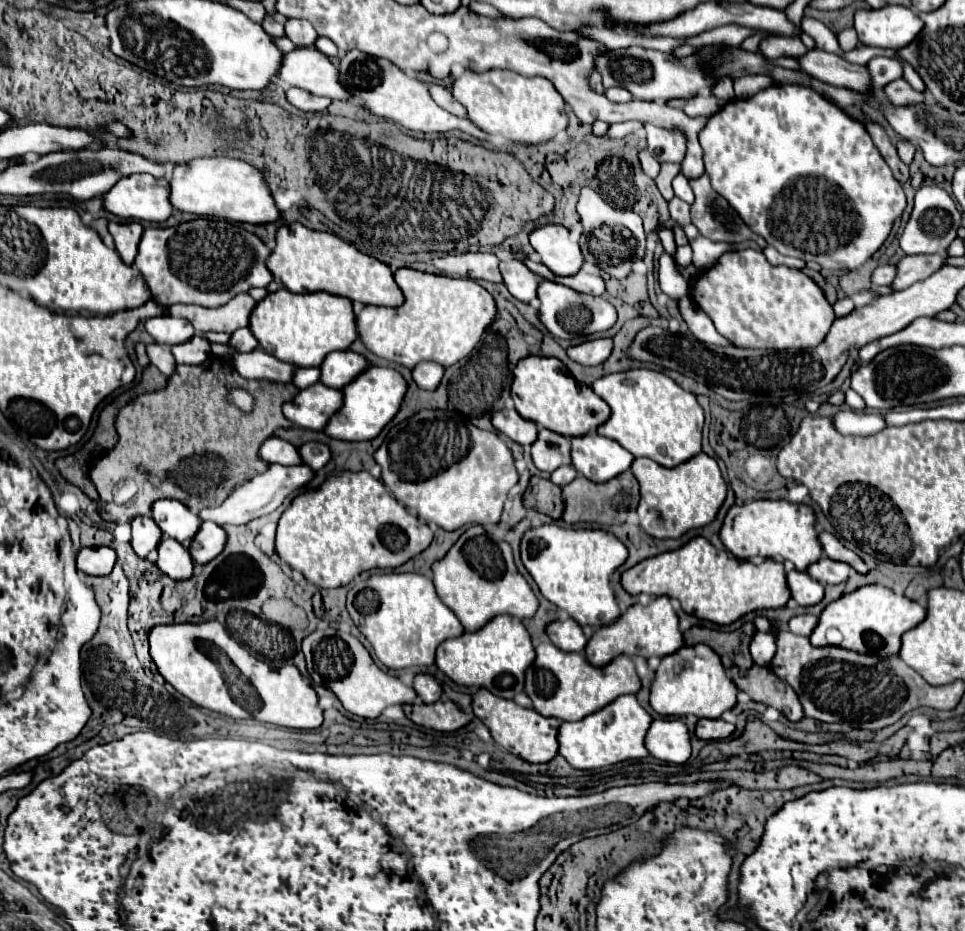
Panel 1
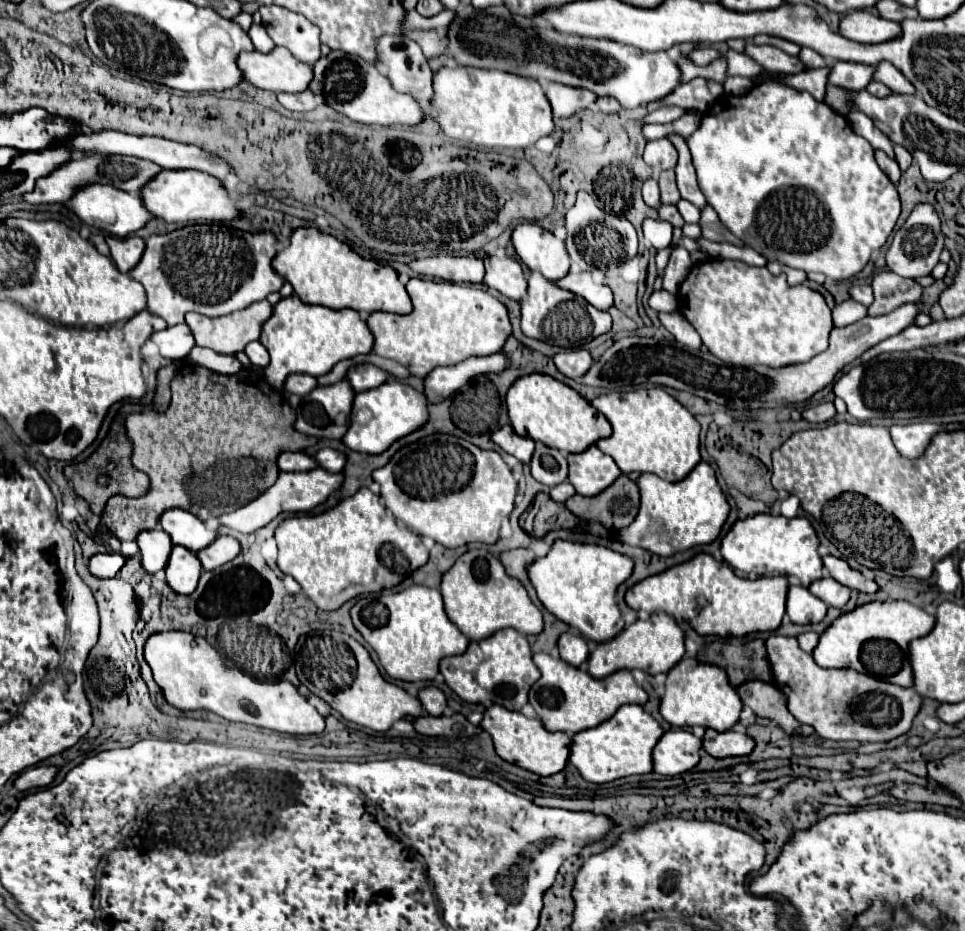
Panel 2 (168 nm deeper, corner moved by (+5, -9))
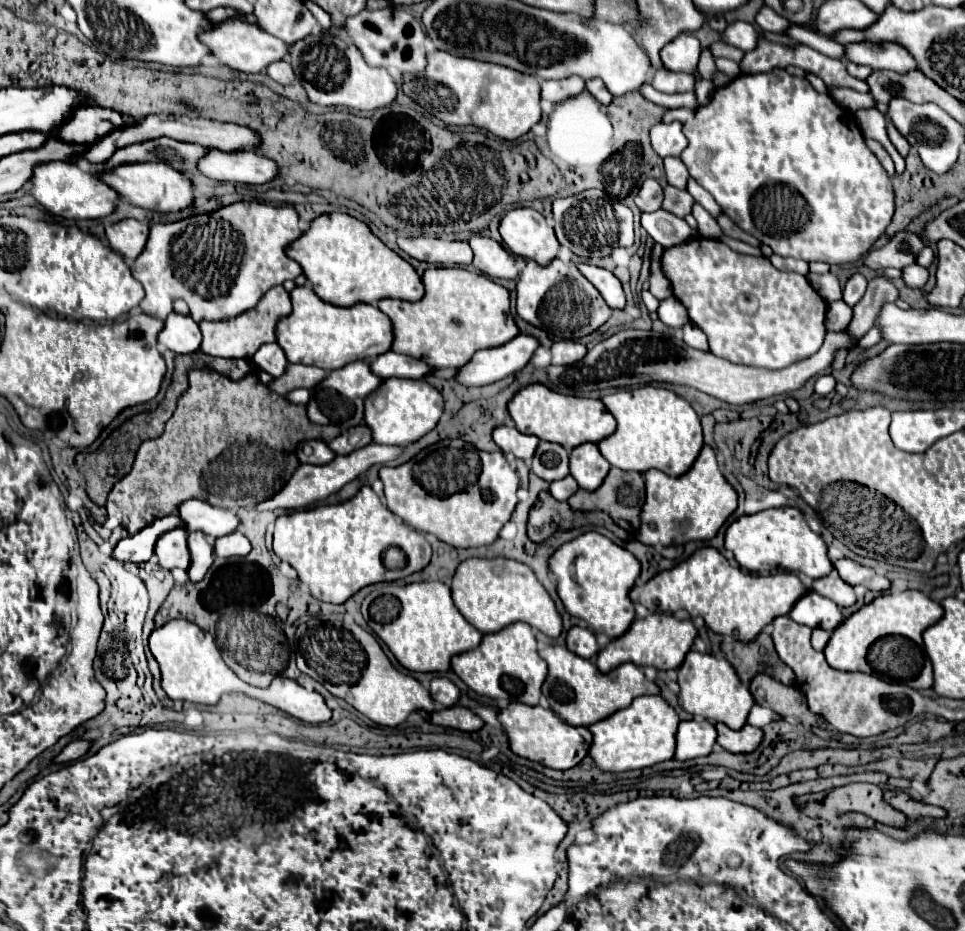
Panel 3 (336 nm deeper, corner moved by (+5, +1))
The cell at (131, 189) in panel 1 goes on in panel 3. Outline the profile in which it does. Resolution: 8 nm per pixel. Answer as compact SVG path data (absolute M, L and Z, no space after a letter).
M50 161L40 163L32 169L30 177L30 195L44 205L50 213L64 217L64 219L102 219L114 211L116 193L98 181L96 175L82 171L78 165L66 165L64 161Z

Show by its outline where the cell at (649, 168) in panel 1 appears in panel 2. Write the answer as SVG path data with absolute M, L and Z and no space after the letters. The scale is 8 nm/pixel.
M650 177L644 181L642 185L642 197L650 207L658 207L660 205L660 191L658 191L658 183Z

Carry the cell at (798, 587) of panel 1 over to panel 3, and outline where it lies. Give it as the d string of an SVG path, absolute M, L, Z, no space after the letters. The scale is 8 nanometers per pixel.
M810 591L808 595L804 595L794 609L790 611L790 619L794 619L800 625L806 625L810 629L826 629L826 631L834 631L838 625L844 623L844 617L838 609L838 605L834 605L834 601Z

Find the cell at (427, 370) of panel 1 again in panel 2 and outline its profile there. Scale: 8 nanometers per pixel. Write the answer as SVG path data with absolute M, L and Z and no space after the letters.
M496 353L490 357L474 357L466 359L454 367L436 367L424 377L424 395L430 403L440 403L466 385L470 379L478 375L498 373L508 365L506 357Z

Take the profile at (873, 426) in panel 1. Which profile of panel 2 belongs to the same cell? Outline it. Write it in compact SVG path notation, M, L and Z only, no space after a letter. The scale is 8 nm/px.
M910 423L910 425L892 425L890 435L896 443L896 449L904 457L918 457L926 445L930 443L932 435L936 435L942 427L934 423Z

